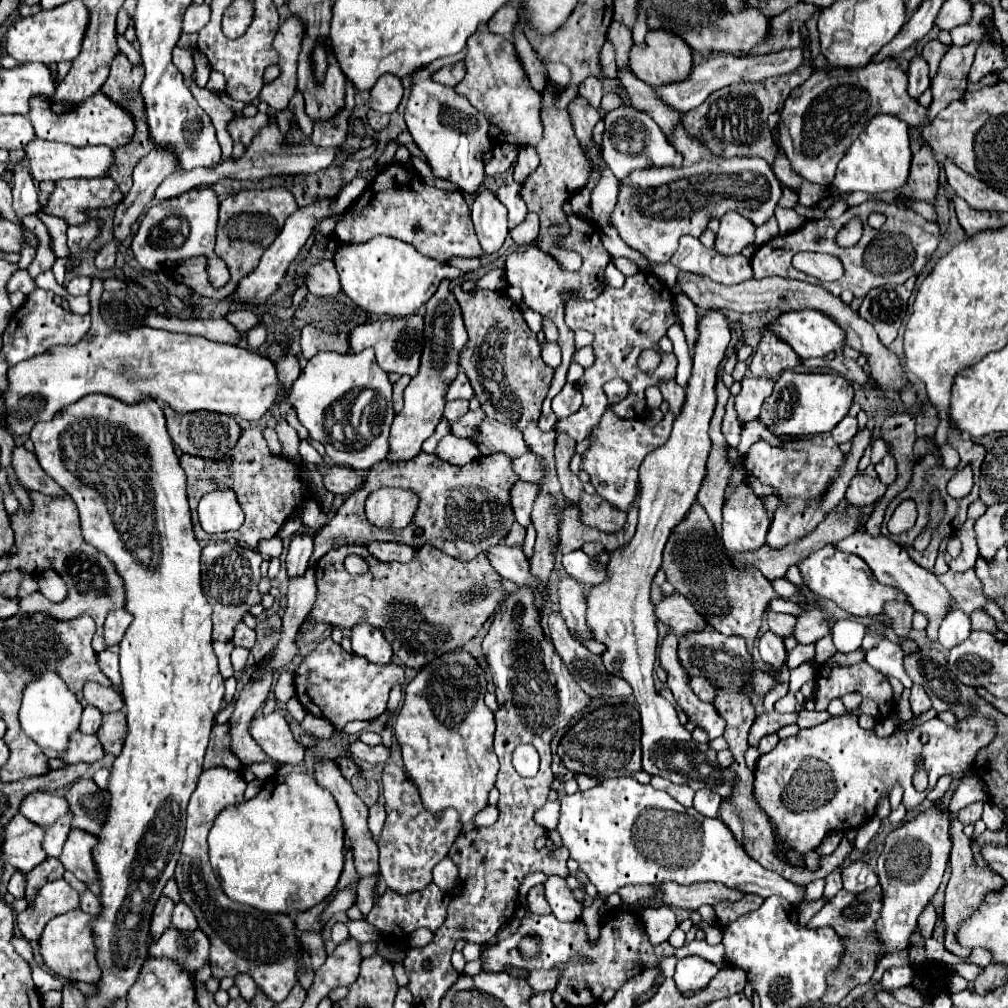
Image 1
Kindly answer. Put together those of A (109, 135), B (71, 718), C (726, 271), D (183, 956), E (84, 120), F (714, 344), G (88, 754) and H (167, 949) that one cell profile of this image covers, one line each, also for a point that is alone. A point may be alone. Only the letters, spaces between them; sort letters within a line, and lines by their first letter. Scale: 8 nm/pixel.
A E
B
C
D H
F
G

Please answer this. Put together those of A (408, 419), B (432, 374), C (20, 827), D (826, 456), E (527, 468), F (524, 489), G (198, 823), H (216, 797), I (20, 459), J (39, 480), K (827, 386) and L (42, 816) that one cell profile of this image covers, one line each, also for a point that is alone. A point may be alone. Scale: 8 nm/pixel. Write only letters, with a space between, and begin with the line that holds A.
A B
C
D
E
F
G H
I J
K
L

